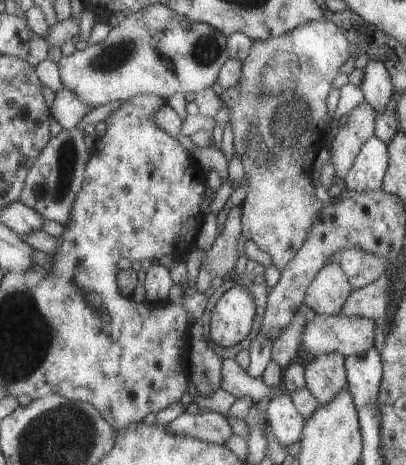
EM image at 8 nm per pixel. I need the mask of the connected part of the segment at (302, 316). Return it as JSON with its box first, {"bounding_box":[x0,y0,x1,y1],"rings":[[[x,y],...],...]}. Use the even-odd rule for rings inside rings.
{"bounding_box":[271,303,315,369],"rings":[[[302,303],[297,314],[294,315],[293,322],[274,339],[271,347],[272,360],[276,361],[283,369],[298,358],[300,339],[306,329],[305,325],[308,325],[315,315],[314,310]]]}

